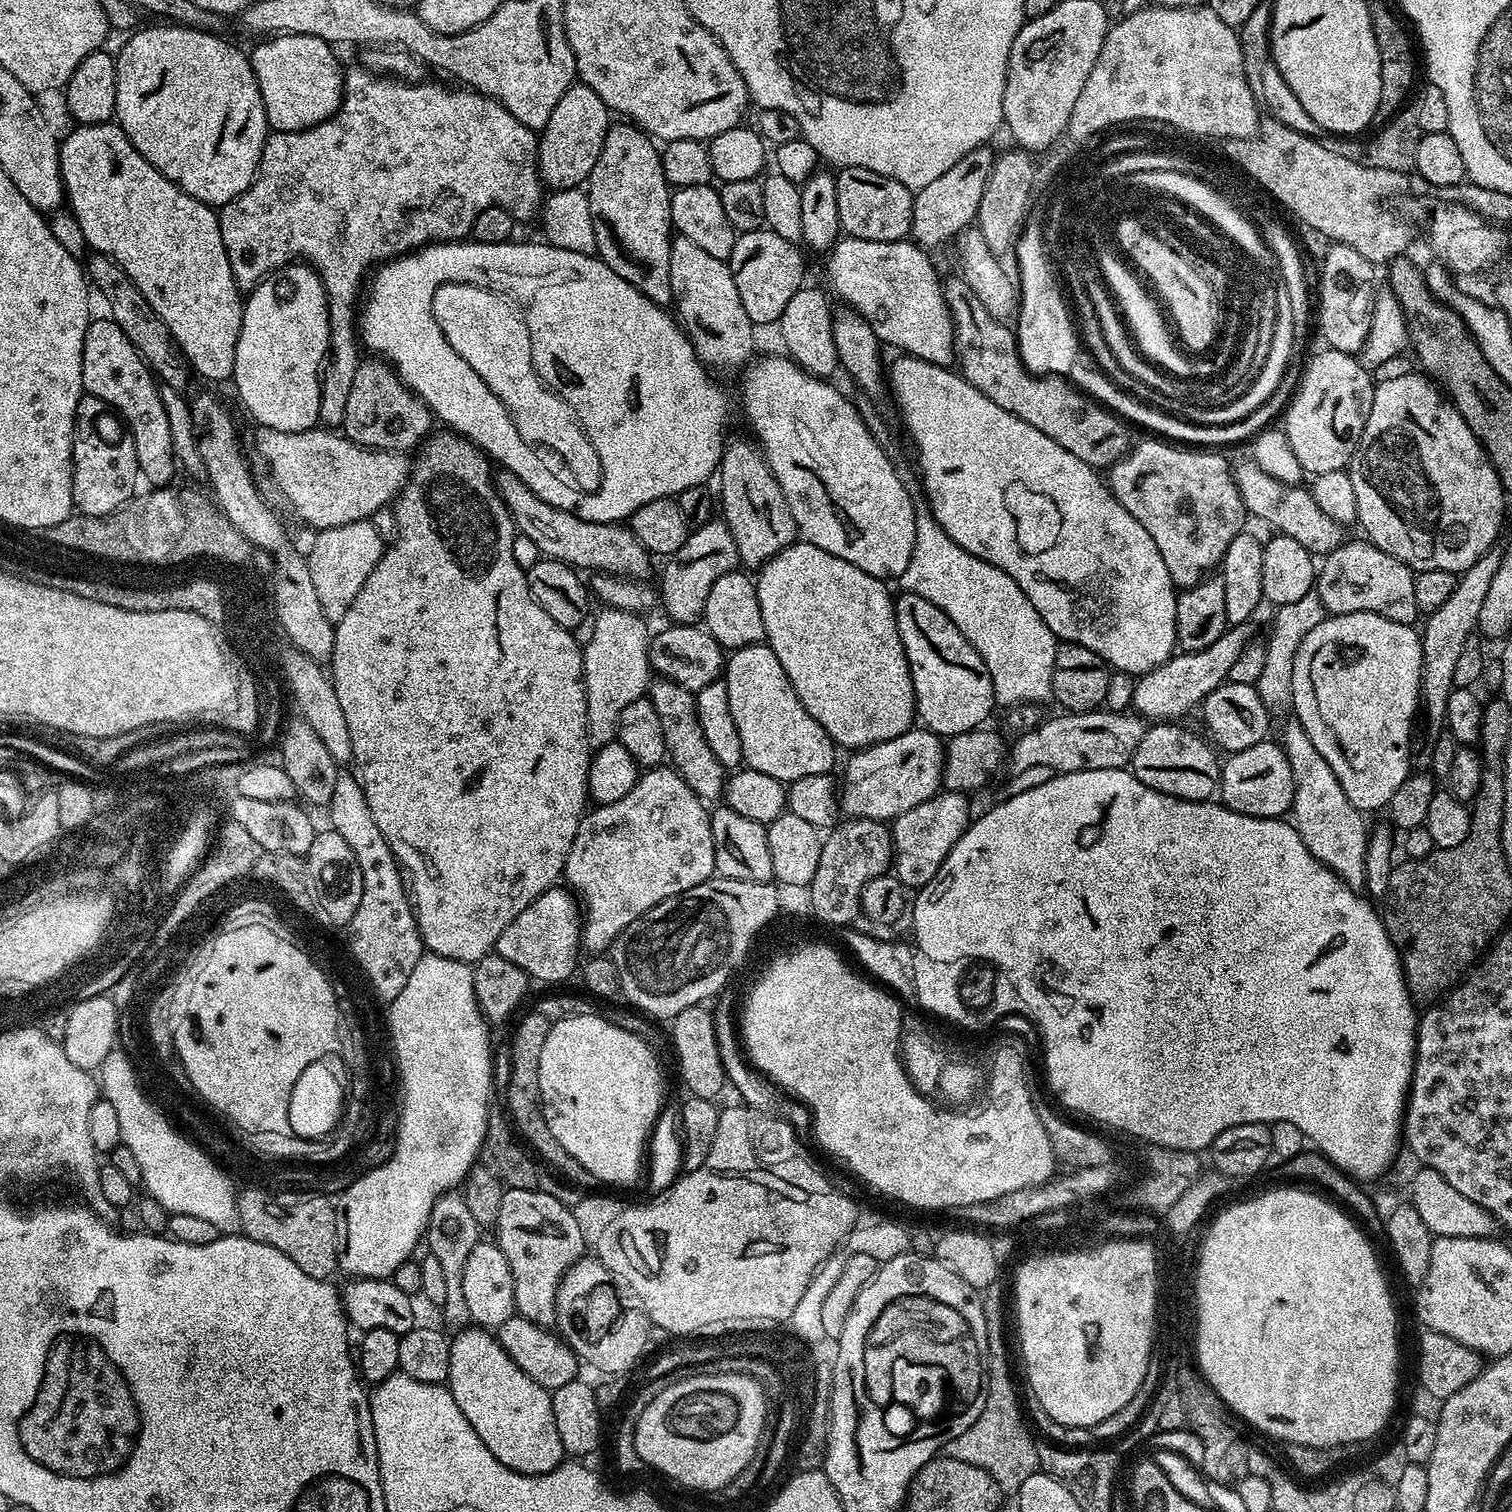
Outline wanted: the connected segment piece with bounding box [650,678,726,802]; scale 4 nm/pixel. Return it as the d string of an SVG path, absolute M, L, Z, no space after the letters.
M660 678L651 685L650 699L654 710L658 710L658 722L662 722L662 738L666 738L667 759L677 774L688 783L690 790L705 802L719 801L724 794L726 770L714 758L710 746L706 746L706 738L702 734L702 726L696 717L696 698L674 682Z

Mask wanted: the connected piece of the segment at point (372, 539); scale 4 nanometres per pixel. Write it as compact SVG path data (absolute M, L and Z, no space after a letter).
M371 519L350 522L346 526L325 528L312 544L312 553L307 553L307 560L318 600L328 620L339 622L350 610L350 602L362 590L362 582L370 578L370 570L378 566L386 547L381 529L376 528Z

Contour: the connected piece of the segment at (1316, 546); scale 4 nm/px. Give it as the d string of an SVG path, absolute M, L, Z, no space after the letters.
M1246 458L1240 465L1235 465L1234 475L1236 485L1242 494L1244 511L1249 517L1257 516L1265 520L1270 527L1281 536L1294 538L1294 542L1302 542L1306 550L1313 557L1323 558L1333 552L1340 544L1345 543L1345 525L1334 522L1314 502L1311 491L1300 484L1283 484L1277 478L1266 474L1265 470L1259 468L1252 458Z

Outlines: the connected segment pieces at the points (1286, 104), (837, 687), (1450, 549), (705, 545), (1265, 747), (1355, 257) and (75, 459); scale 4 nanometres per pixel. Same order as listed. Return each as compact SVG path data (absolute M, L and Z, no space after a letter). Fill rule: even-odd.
M1262 2L1258 6L1254 6L1250 18L1246 18L1246 22L1238 30L1240 49L1244 55L1244 67L1250 70L1254 80L1254 75L1256 75L1257 81L1255 80L1255 83L1258 85L1259 99L1265 109L1268 107L1272 111L1269 112L1271 119L1282 122L1290 130L1300 132L1303 136L1310 136L1313 140L1323 141L1326 136L1324 128L1318 122L1314 122L1314 118L1310 118L1310 114L1306 114L1302 102L1298 102L1298 94L1294 94L1294 90L1290 90L1286 78L1282 78L1278 66L1272 61L1271 30L1272 10L1267 3ZM1258 83L1260 83L1260 88Z
M797 542L781 550L773 560L767 560L764 567L759 569L754 583L758 594L758 606L762 610L764 640L768 647L774 650L778 662L782 662L782 670L786 670L786 678L790 678L790 686L794 694L798 694L804 709L811 714L814 722L818 722L818 726L822 726L822 730L826 730L833 744L841 749L848 748L847 750L869 748L871 744L881 744L890 738L898 738L903 732L913 727L917 715L916 695L910 678L910 666L906 662L906 650L902 646L902 638L898 638L894 596L893 593L888 593L888 588L884 585L887 583L881 577L866 574L866 570L858 570L858 566L826 550L818 550L818 546L807 542Z
M1413 371L1402 378L1393 378L1390 382L1375 385L1374 398L1370 406L1370 418L1366 418L1366 426L1362 430L1360 441L1352 455L1352 463L1348 465L1346 471L1350 482L1354 482L1354 494L1358 497L1356 518L1359 527L1364 527L1363 535L1374 546L1378 546L1378 550L1386 550L1386 554L1398 558L1416 572L1446 570L1461 574L1474 566L1497 543L1500 527L1504 524L1504 499L1506 499L1504 487L1500 485L1498 474L1494 470L1490 458L1484 453L1484 448L1478 442L1478 438L1470 430L1470 426L1466 426L1462 414L1458 414L1458 410L1453 406L1451 400L1446 398L1445 393L1423 374Z
M713 518L706 526L691 529L684 545L673 556L667 557L665 564L668 565L660 576L658 587L659 603L662 608L664 604L673 625L695 625L704 615L706 598L710 598L710 586L714 586L722 574L737 571L740 555L727 524Z
M1266 738L1254 746L1246 746L1246 750L1231 753L1227 759L1228 761L1226 759L1223 761L1220 770L1218 796L1230 810L1258 818L1280 818L1291 809L1294 798L1292 771L1290 770L1290 762L1279 743L1271 744L1271 739Z
M1331 243L1322 257L1320 274L1320 328L1329 349L1355 353L1369 333L1375 300L1375 265L1345 244Z
M87 394L81 396L76 411L76 429L72 435L72 503L77 513L86 516L106 516L119 511L133 499L136 480L138 481L134 442L130 438L107 440L96 425L96 419L103 412L106 412L106 405L102 402L102 398L94 398Z

